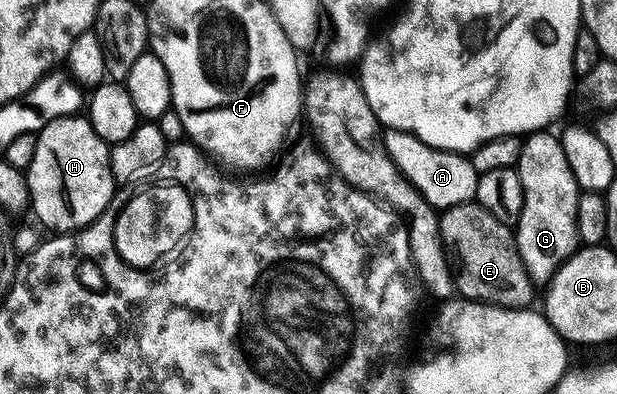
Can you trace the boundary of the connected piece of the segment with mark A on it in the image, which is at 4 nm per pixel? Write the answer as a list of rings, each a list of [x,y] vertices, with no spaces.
[[[387,130],[382,133],[381,139],[397,170],[401,170],[403,177],[423,195],[425,202],[429,202],[432,208],[442,210],[474,201],[480,173],[473,170],[466,155],[429,146],[412,132]]]

